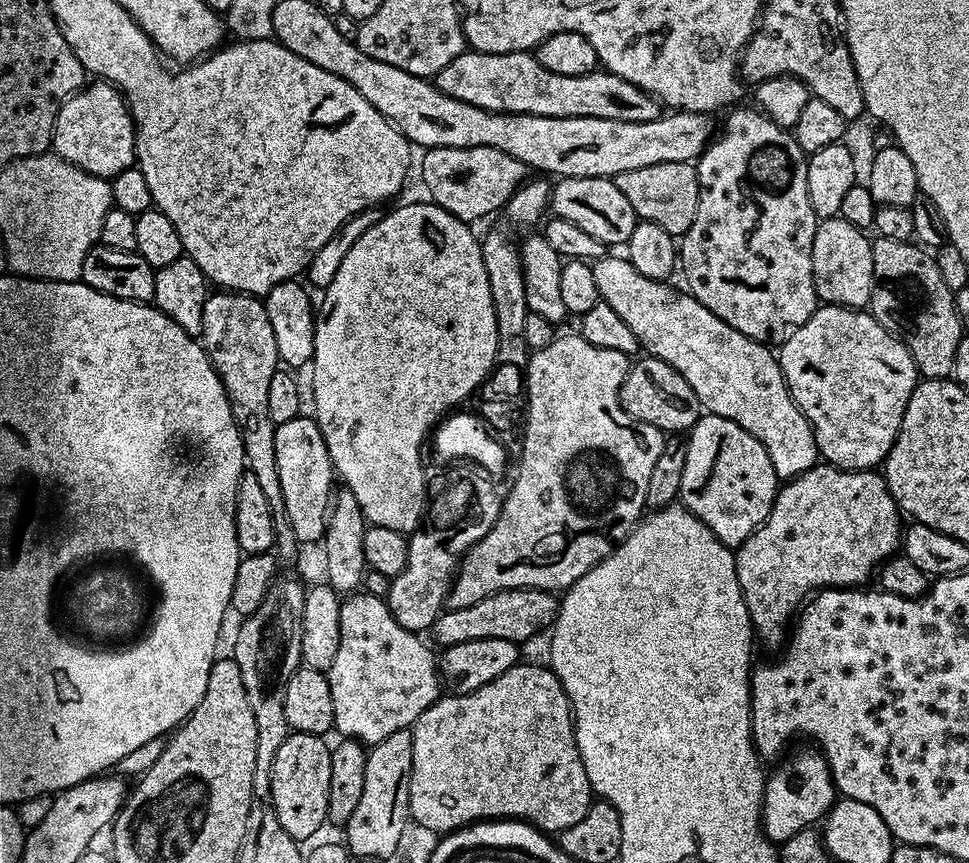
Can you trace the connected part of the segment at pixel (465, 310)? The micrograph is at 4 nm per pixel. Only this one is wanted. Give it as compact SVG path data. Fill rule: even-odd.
M431 202L404 204L385 216L383 213L376 219L374 226L370 226L370 230L366 230L366 234L362 234L362 238L358 238L350 250L346 250L346 258L342 258L342 266L338 266L338 274L334 274L334 282L323 289L324 301L321 304L319 301L314 354L310 365L312 400L316 403L314 419L324 435L335 475L344 479L343 487L354 494L369 525L386 526L405 534L411 534L420 527L426 515L426 475L424 464L420 461L420 447L424 439L429 439L434 425L445 413L455 409L455 404L462 403L472 391L475 393L487 381L496 363L498 322L494 314L494 298L490 294L490 278L486 278L486 262L482 262L481 241L468 228L471 227L465 221Z

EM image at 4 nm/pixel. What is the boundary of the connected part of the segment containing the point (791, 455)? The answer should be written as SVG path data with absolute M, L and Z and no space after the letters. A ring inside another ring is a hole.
M601 255L592 264L592 269L594 280L598 282L601 301L617 311L618 316L630 326L630 330L634 330L634 336L638 338L641 349L647 355L674 366L674 370L678 370L678 374L682 374L682 378L690 382L694 394L711 415L732 420L742 426L742 430L758 438L758 442L766 446L766 454L770 454L777 481L793 480L795 476L801 476L803 472L815 466L818 453L812 427L789 394L777 353L773 349L771 352L767 343L750 338L734 330L734 326L722 322L718 314L706 310L706 306L702 306L702 302L698 302L698 298L694 298L691 292L679 292L678 289L671 288L671 283L646 278L646 274L638 274L638 270L634 270L632 263L623 255Z

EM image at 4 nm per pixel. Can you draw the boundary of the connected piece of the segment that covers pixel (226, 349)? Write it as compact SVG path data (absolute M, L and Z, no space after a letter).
M213 291L204 303L198 339L214 370L220 375L228 401L232 404L236 424L244 436L247 467L275 469L276 423L270 418L269 391L270 378L274 378L278 371L280 355L263 299L249 296L247 292Z

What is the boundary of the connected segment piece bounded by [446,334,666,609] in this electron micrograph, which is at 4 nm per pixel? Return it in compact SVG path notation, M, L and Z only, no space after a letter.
M578 334L560 336L549 342L545 348L531 353L526 369L526 419L524 420L524 443L520 450L518 463L520 469L516 472L516 481L512 489L507 489L504 505L486 538L482 538L459 561L458 571L452 581L452 588L448 592L446 601L449 609L465 608L482 602L482 598L493 596L495 592L509 592L511 588L537 588L540 592L553 594L563 593L582 574L586 574L599 560L606 559L613 550L632 533L648 503L648 487L650 474L654 474L654 466L658 462L661 452L666 447L665 437L660 429L650 426L646 422L633 420L630 414L620 404L620 387L626 378L630 367L630 358L618 350L606 350L586 342Z

